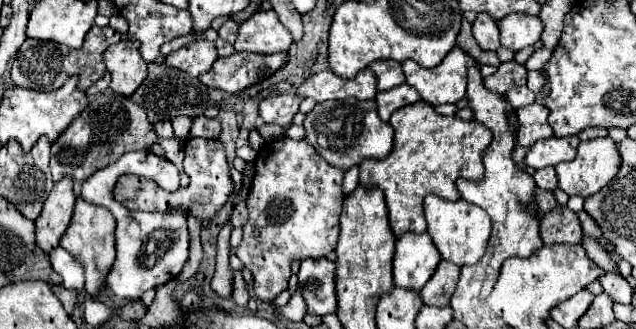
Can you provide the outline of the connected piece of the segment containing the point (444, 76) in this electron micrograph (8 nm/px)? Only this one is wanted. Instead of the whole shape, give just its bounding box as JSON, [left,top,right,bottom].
[402,47,476,105]

